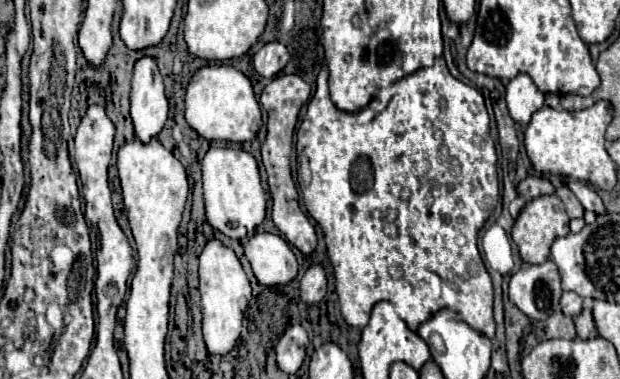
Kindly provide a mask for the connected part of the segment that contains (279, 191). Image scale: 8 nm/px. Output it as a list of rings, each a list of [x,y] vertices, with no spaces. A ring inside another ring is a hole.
[[[286,74],[274,78],[260,94],[260,104],[268,112],[268,138],[262,146],[262,164],[268,172],[268,186],[274,200],[272,206],[272,220],[274,226],[286,236],[290,244],[294,244],[302,254],[312,254],[316,248],[316,232],[306,214],[300,210],[298,204],[298,190],[292,180],[290,170],[290,150],[292,150],[292,136],[298,120],[298,112],[302,104],[310,99],[310,86],[296,74]]]

